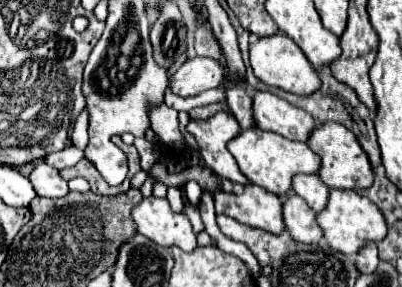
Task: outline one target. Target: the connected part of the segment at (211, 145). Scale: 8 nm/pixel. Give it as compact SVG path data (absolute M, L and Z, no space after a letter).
M218 112L206 120L190 120L188 132L194 134L208 168L236 184L248 184L248 178L240 172L234 156L226 148L228 142L240 134L240 126L232 114Z

